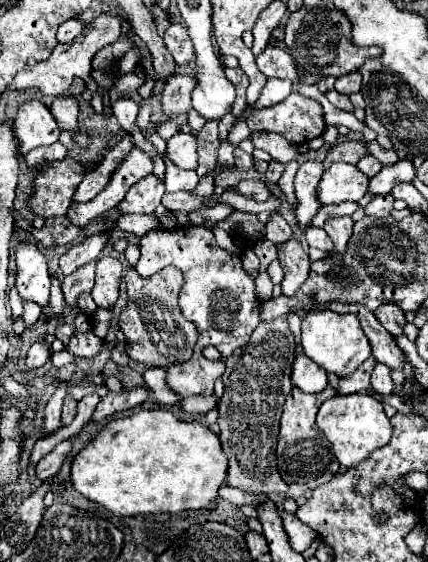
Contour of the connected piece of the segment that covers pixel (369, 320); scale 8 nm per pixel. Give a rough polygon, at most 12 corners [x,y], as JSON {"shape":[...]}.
{"shape":[[330,304],[354,314],[370,340],[372,356],[392,370],[406,356],[370,310],[358,304]]}

